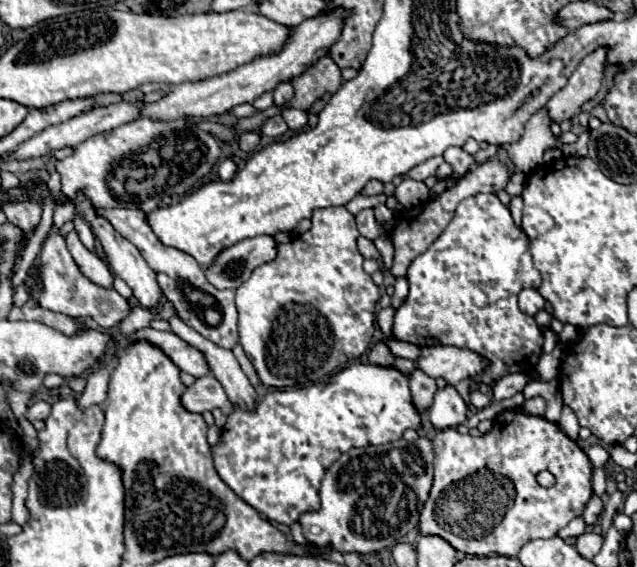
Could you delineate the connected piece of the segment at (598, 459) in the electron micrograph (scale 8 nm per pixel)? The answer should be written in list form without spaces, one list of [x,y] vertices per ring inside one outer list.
[[[590,445],[590,447],[586,449],[586,455],[590,457],[590,461],[592,461],[594,467],[604,467],[604,463],[610,459],[608,451],[606,451],[602,445]]]

